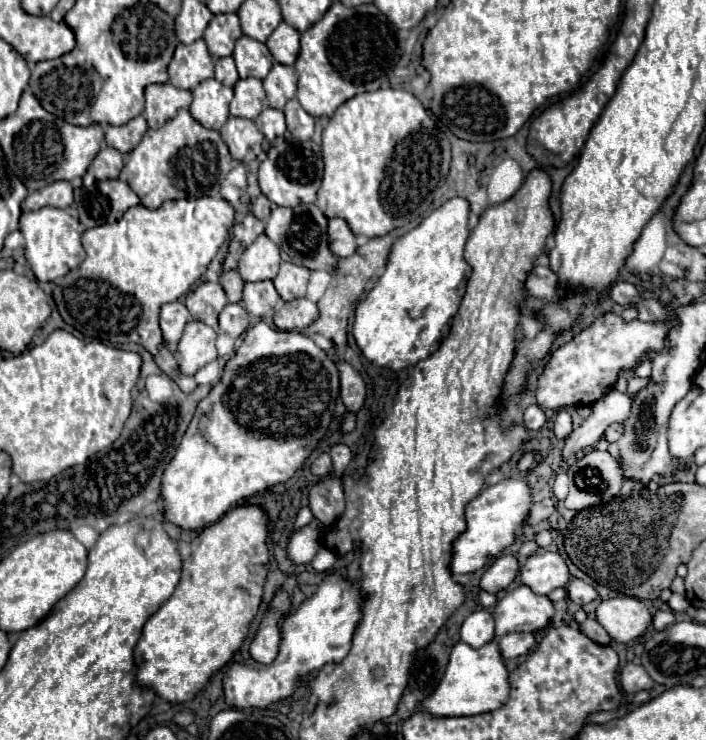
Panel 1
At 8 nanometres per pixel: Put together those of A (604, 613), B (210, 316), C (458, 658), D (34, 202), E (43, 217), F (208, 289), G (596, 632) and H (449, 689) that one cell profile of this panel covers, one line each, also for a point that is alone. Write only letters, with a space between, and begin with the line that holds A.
A
B F
C H
D
E
G

